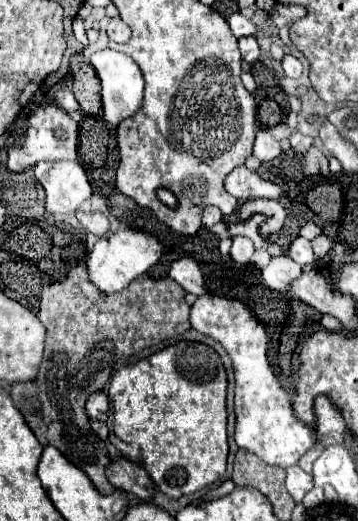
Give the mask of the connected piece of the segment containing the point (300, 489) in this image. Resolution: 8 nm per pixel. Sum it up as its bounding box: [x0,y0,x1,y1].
[285,465,315,503]

